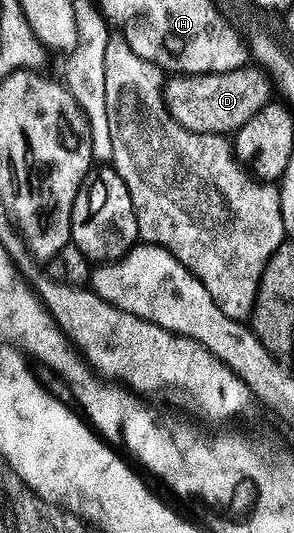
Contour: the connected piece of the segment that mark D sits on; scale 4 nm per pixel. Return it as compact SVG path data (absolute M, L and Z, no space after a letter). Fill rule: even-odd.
M248 65L227 74L196 75L191 81L191 91L191 115L184 118L184 127L197 133L231 135L239 132L270 103L273 86L267 73Z

